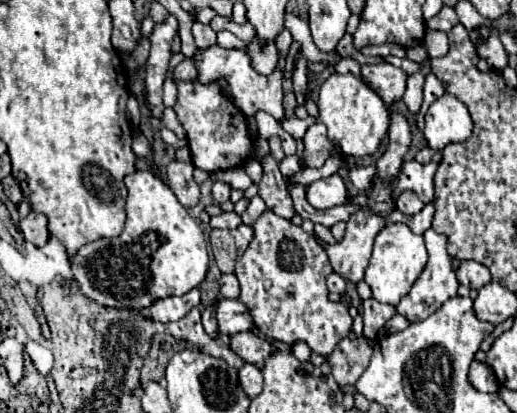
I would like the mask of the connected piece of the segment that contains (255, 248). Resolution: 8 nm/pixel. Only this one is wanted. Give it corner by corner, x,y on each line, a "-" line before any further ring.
273,210
263,212
257,222
253,224
255,236
253,242
247,246
245,254
239,258
235,276
241,284
239,300
251,310
255,326
273,340
293,346
295,342
305,342
313,354
327,358
333,348
349,336
353,318
347,312
347,306
341,302
331,302
327,298
327,276
333,272
327,252
317,244
313,234
307,234
301,226
295,226
291,220
277,216

